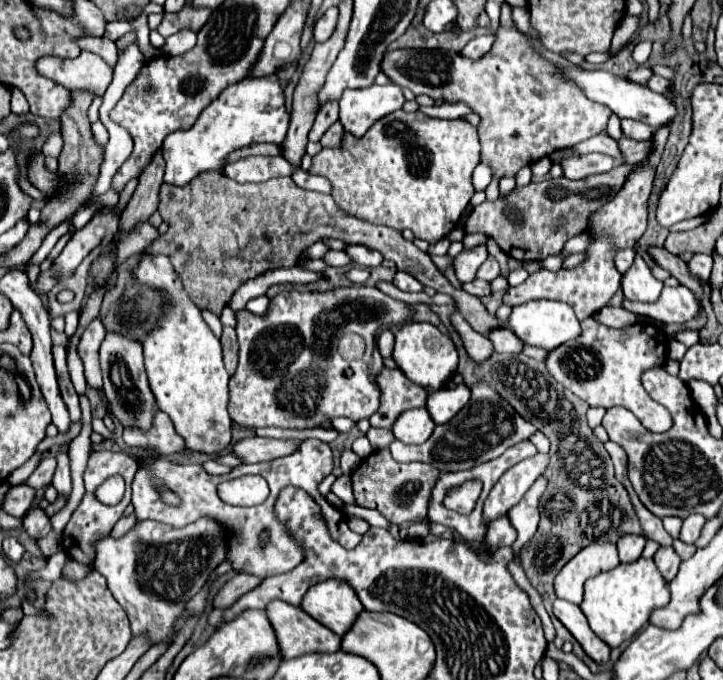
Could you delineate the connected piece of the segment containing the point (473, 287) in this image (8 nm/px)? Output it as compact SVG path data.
M471 281L471 283L463 283L463 289L471 295L483 297L483 295L491 295L491 285L489 281Z

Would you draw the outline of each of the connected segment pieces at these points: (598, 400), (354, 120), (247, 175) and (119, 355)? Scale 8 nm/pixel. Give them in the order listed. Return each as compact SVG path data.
M587 317L581 323L581 335L577 339L571 339L571 341L555 347L553 351L549 351L549 355L545 359L545 367L557 383L561 383L565 389L573 391L577 397L587 401L591 407L609 409L609 407L621 405L621 407L629 409L649 431L661 433L671 427L671 415L663 405L659 405L657 401L651 399L651 395L645 391L645 387L641 383L641 375L653 367L663 365L665 359L667 359L667 337L663 331L655 329L655 325L635 323L625 329L609 329L609 327L601 325L595 317Z
M395 83L389 85L371 85L365 89L347 89L339 99L341 123L347 131L361 137L365 131L383 115L389 115L405 103L401 87Z
M257 155L257 157L245 157L237 163L227 165L223 173L229 179L235 179L237 183L263 183L273 177L291 175L297 169L299 167L295 167L293 163L287 163L281 155L277 155L277 157Z
M109 331L109 335L103 339L101 345L101 369L103 369L103 391L111 399L113 417L121 421L121 425L149 427L153 411L157 407L143 369L143 345L135 339L125 337L123 333Z

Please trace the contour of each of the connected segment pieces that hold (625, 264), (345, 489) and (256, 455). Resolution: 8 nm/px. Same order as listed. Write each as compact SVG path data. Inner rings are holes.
M625 249L621 253L617 253L617 269L619 273L625 273L631 265L633 265L633 259L635 259L635 251L633 249Z
M341 475L341 477L338 477L337 481L333 483L331 491L333 491L341 501L345 501L345 503L355 503L351 477L349 475Z
M245 437L233 445L233 455L241 459L241 463L259 463L273 457L283 457L293 453L299 447L299 441L281 441L281 439L265 439L265 437Z

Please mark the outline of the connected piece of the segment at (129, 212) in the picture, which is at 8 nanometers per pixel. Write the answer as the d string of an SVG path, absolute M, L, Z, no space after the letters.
M163 147L157 149L151 163L145 167L145 171L139 175L139 185L127 203L127 209L121 215L121 229L129 231L137 221L147 221L151 213L157 211L157 197L159 187L163 183L165 175L165 159L163 159Z

